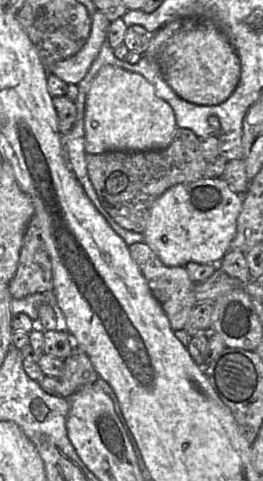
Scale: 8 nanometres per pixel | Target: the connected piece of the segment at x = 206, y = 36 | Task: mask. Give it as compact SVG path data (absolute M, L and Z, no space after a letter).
M182 18L167 23L151 35L149 46L142 55L154 58L171 89L192 104L219 105L231 96L240 80L241 64L234 47L217 25L205 18Z

